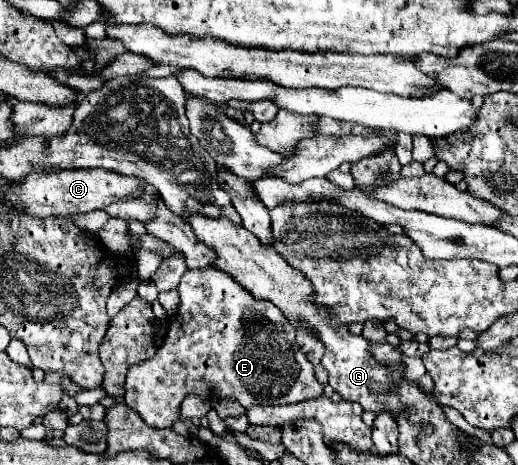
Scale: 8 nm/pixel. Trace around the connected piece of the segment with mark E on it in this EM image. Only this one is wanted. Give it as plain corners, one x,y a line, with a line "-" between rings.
214,267
188,269
182,275
178,293
178,325
168,329
168,337
172,335
172,341
164,341
152,359
132,365
126,375
124,401
138,411
150,427
170,427
180,417
180,401
186,395
198,395
202,399
230,397
246,409
254,405
290,405
322,395
324,387
316,381
312,363
304,357
296,343
296,329
278,307
268,301
254,299
228,273

